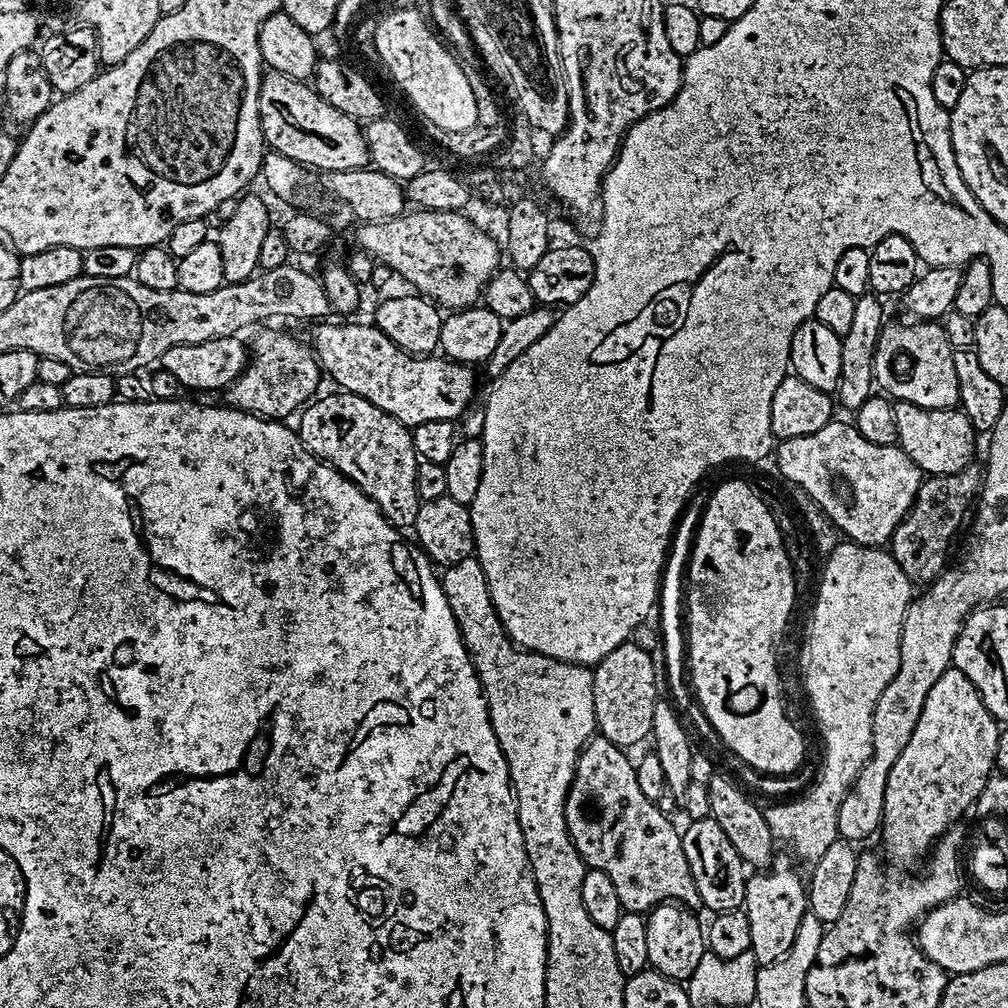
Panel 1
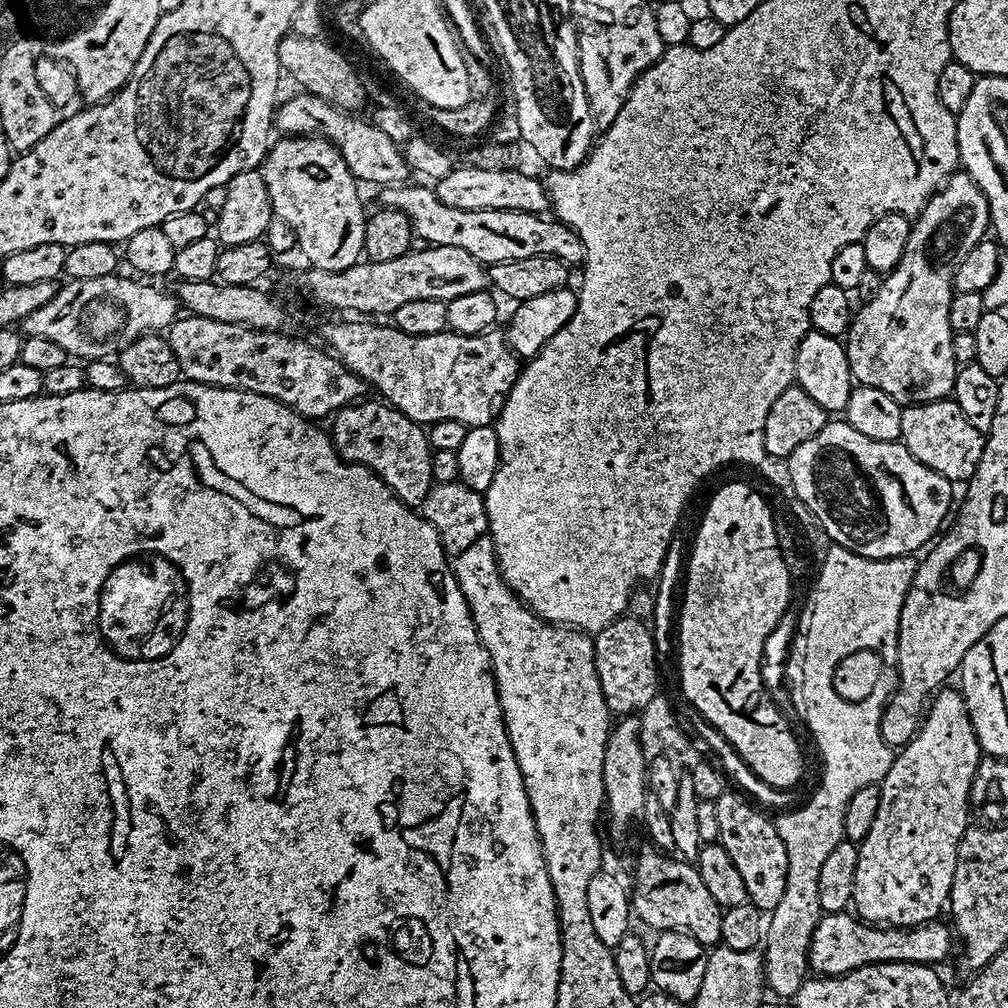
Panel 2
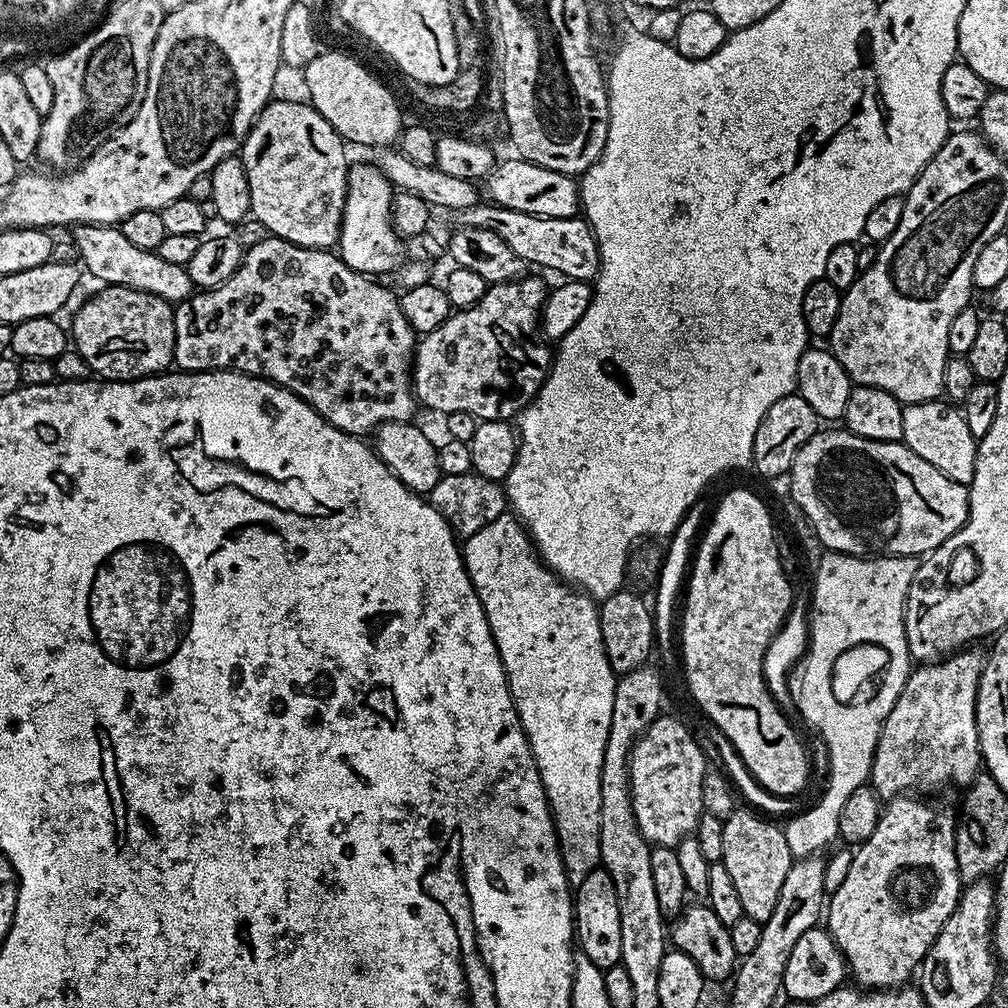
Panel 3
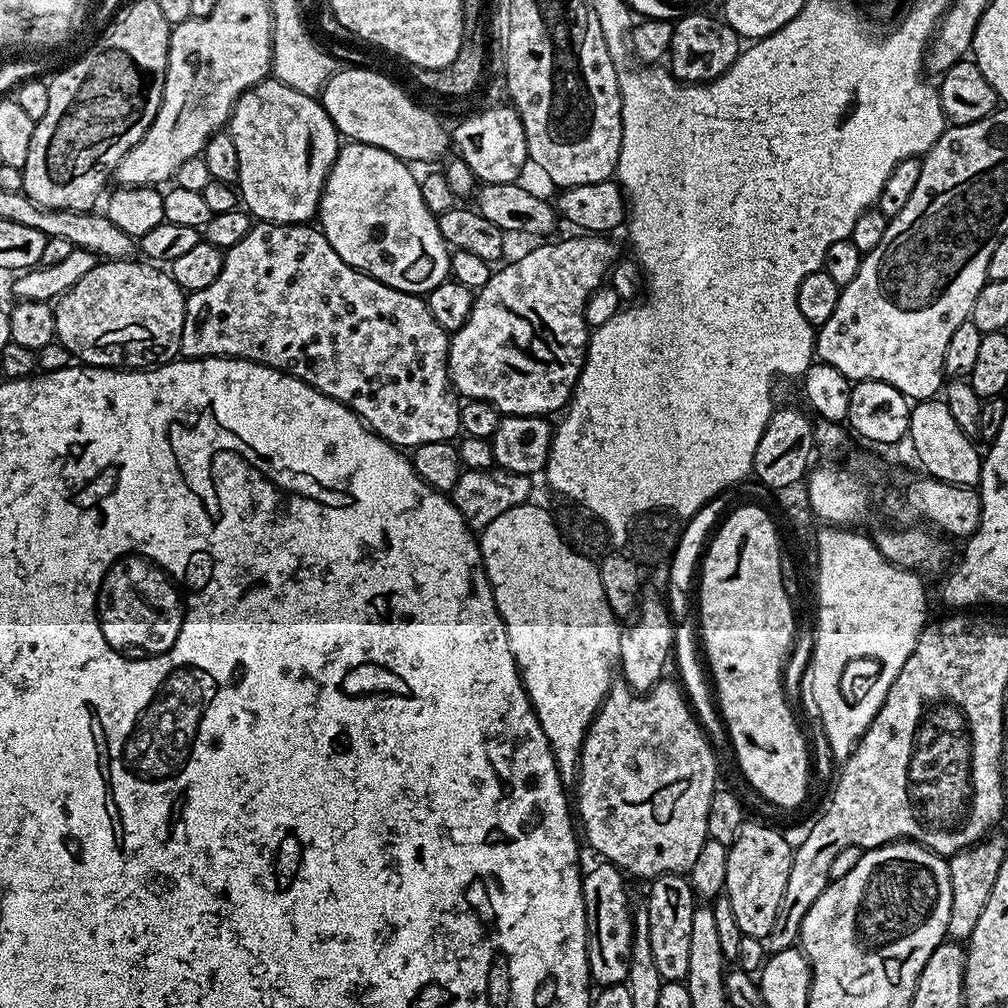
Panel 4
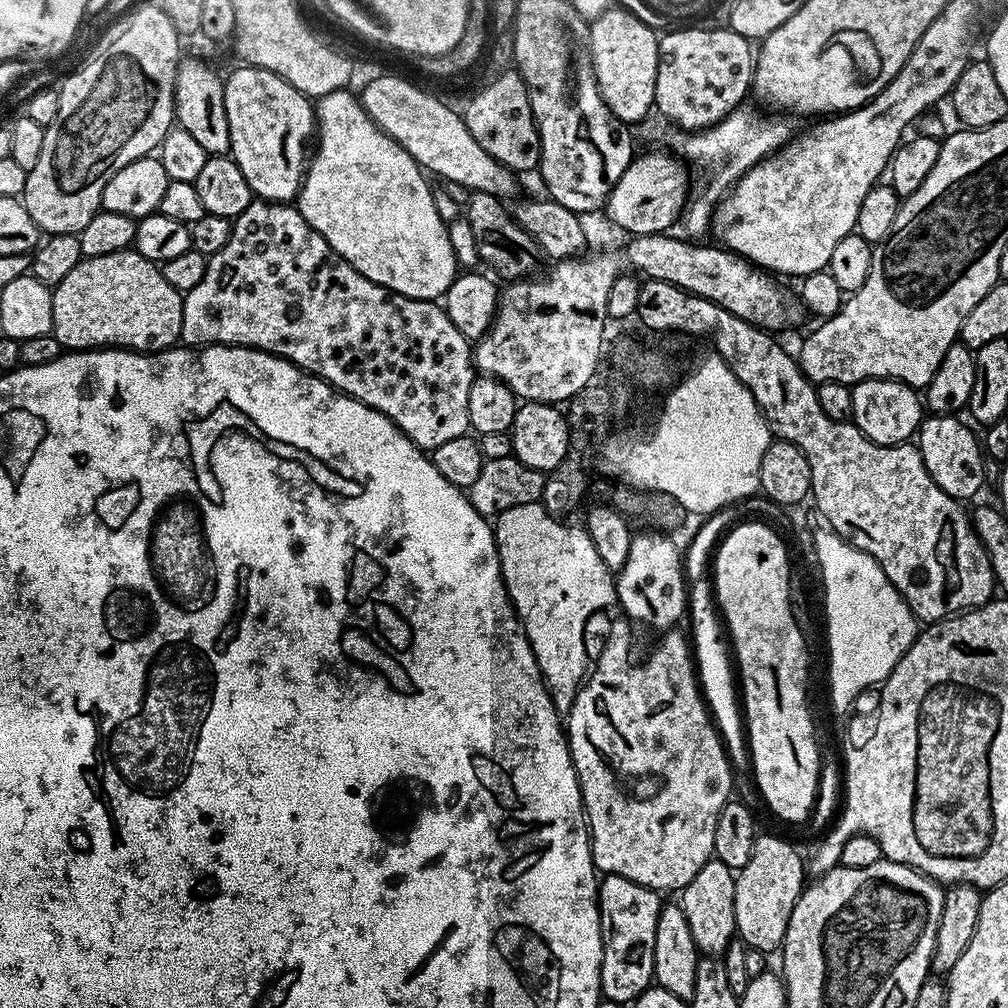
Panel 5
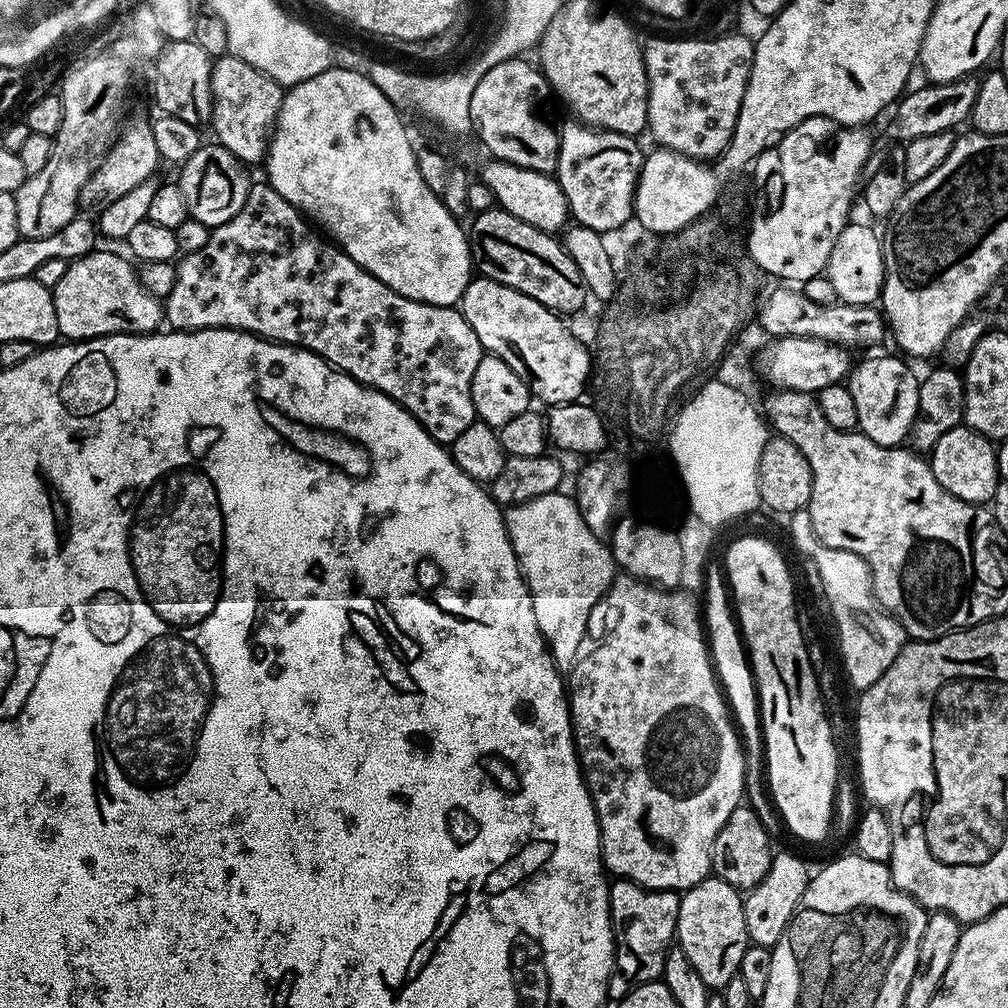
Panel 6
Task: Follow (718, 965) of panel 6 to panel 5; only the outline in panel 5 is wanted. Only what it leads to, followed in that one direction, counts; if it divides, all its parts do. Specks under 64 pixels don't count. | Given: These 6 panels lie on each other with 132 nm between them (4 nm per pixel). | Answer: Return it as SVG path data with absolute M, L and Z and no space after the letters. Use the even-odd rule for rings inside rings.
M715 858L706 862L694 878L679 893L680 909L686 914L686 922L690 922L690 934L694 934L697 949L705 957L720 958L734 942L736 936L736 919L734 918L734 886L736 877L733 869L727 868L722 861Z

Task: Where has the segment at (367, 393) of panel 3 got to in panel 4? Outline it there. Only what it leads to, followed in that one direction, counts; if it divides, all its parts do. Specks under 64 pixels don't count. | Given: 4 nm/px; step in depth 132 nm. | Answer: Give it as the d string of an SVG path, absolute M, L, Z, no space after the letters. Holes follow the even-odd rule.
M267 222L253 223L252 228L238 242L238 246L227 249L224 253L222 270L206 290L191 293L184 302L184 325L180 350L185 357L203 358L206 356L230 356L253 360L255 364L268 364L271 368L279 368L289 372L306 382L311 388L317 388L322 394L342 402L352 409L373 432L377 432L384 440L396 445L401 450L415 450L426 442L449 442L457 439L460 427L461 401L452 387L452 379L448 376L448 342L450 336L438 322L434 322L434 314L430 314L427 299L415 292L394 290L373 276L358 268L352 268L330 246L319 227L308 224L270 224Z

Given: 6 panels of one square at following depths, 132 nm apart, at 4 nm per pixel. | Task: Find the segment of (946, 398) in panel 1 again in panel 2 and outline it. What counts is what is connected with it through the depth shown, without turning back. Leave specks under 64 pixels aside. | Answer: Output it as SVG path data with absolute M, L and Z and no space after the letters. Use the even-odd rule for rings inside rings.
M953 172L936 189L919 216L912 220L910 238L906 238L902 262L898 262L898 266L883 277L878 294L863 301L855 309L846 337L846 351L852 378L857 385L865 384L878 390L886 390L890 398L900 401L904 406L951 397L958 371L950 326L954 274L962 263L962 258L966 258L966 254L970 254L970 250L974 250L974 246L978 246L978 242L985 239L989 232L988 199L968 177L967 172Z

